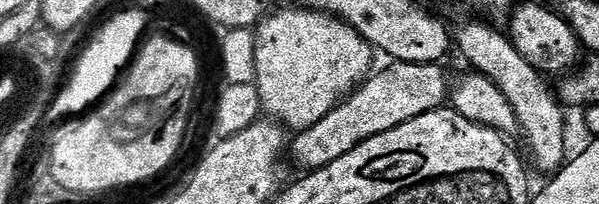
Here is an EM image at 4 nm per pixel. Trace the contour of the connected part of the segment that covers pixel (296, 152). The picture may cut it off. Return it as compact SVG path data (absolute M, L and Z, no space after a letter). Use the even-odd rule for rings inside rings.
M392 62L385 70L377 69L360 83L343 102L339 102L318 124L299 131L290 142L290 162L300 172L311 172L342 160L346 152L354 152L358 144L370 140L370 136L382 136L406 120L414 120L431 110L441 109L450 98L450 82L440 64L419 66L417 62Z

